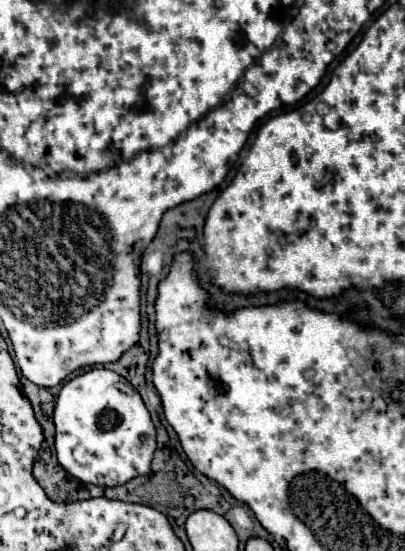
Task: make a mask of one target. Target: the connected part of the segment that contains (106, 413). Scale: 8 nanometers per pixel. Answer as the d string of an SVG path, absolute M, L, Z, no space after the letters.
M95 368L65 382L55 400L53 422L57 426L55 448L59 464L81 482L89 482L95 486L119 486L135 476L149 472L155 452L155 426L139 392L123 376L107 368Z

